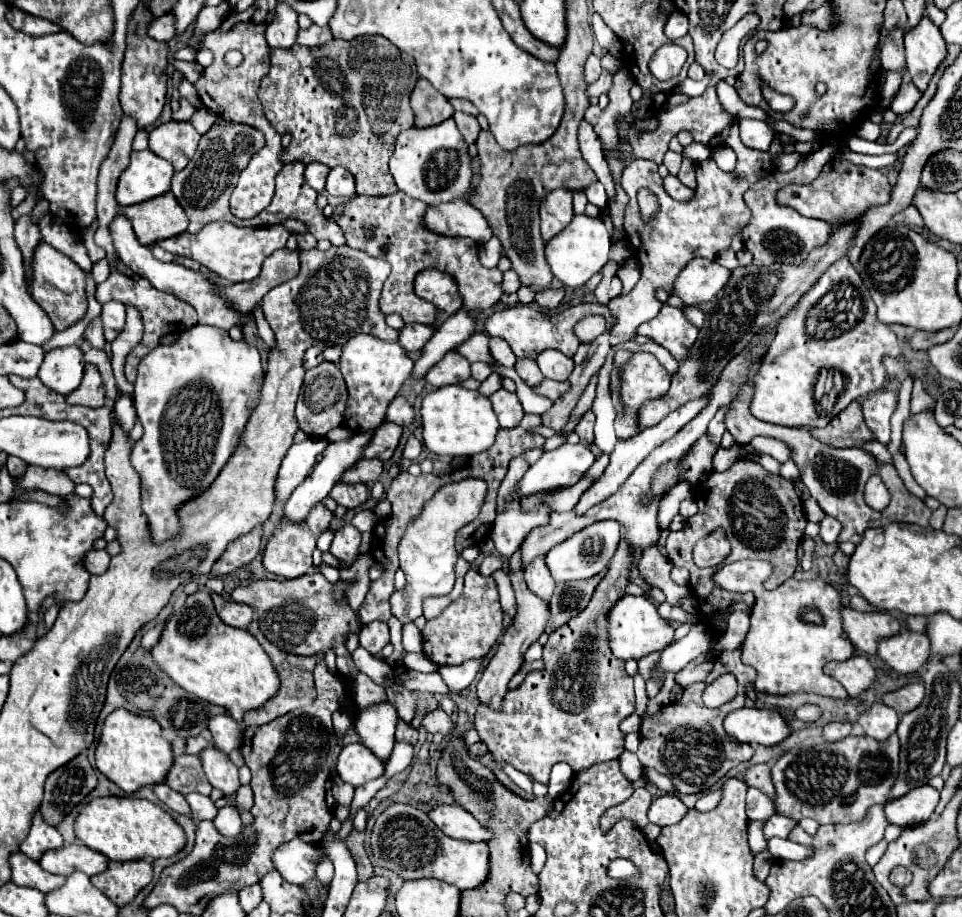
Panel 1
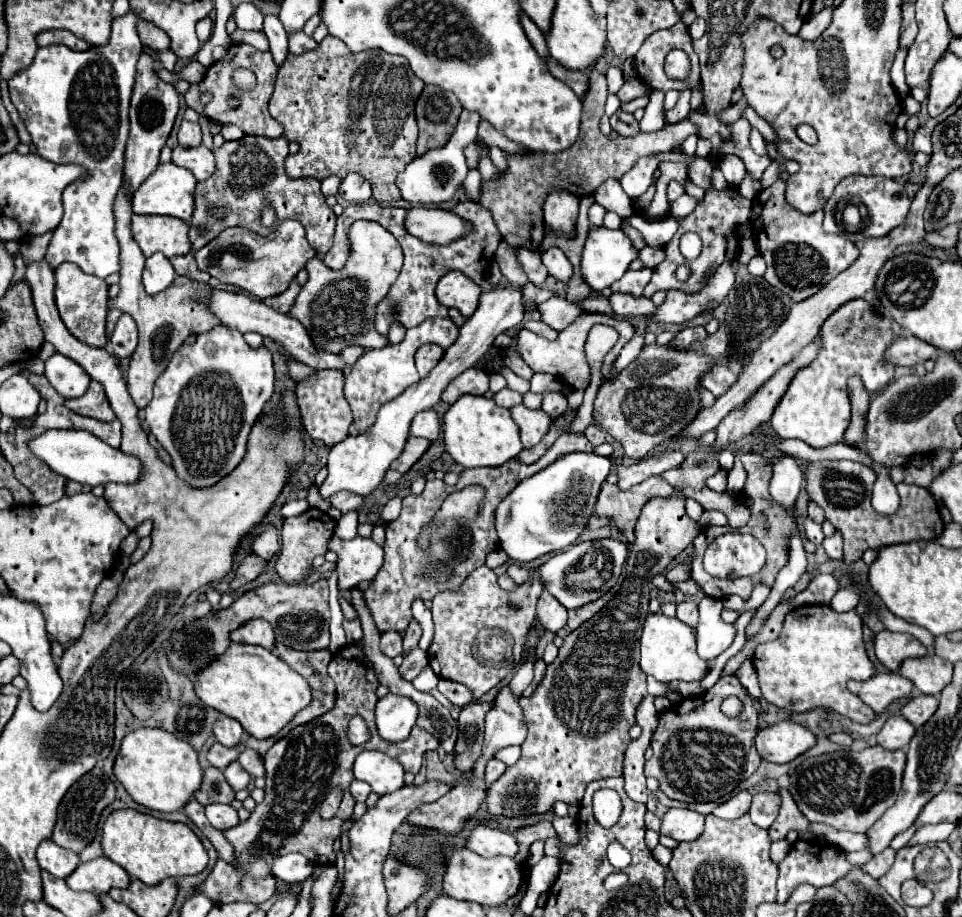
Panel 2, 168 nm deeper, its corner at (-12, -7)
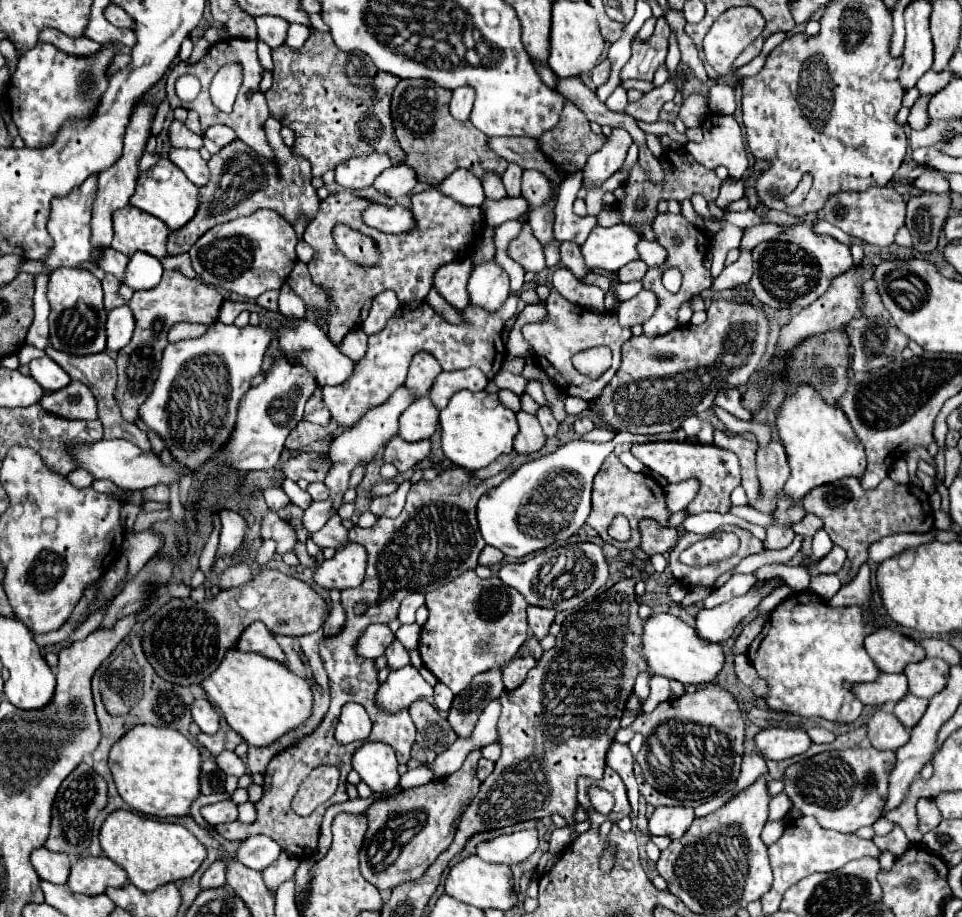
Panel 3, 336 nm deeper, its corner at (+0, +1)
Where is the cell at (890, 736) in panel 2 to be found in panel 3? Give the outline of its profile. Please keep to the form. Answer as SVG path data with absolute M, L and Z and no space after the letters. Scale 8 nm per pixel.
M878 709L868 721L868 739L880 751L896 751L910 739L910 731L892 713Z

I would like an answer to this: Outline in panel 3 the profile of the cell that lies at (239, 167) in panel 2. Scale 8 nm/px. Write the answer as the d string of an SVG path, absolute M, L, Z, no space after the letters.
M268 117L266 135L276 151L276 159L278 159L276 165L264 161L264 157L260 157L254 149L240 143L238 139L210 159L208 165L212 175L210 175L210 183L204 189L200 189L200 209L196 217L188 225L184 225L184 229L178 229L176 233L168 235L166 255L186 253L214 225L252 215L258 209L272 209L290 223L294 223L296 217L302 213L308 217L316 215L320 207L320 199L316 195L316 189L310 185L312 181L310 161L302 155L296 155L294 151L290 151L290 147L284 145L280 137L280 127L282 127L280 121Z

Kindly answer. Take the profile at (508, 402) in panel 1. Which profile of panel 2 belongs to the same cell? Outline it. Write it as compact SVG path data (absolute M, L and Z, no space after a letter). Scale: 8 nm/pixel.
M514 405L510 409L510 415L520 429L520 439L524 447L534 447L552 423L542 409L528 409L524 405Z

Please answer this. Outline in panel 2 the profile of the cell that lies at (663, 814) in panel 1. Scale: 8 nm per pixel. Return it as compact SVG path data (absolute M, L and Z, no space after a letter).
M686 807L680 809L668 809L662 817L662 835L670 835L676 841L692 841L700 837L704 831L704 815L690 811Z

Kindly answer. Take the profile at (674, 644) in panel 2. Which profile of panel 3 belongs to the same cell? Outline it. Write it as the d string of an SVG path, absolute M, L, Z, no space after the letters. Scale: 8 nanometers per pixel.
M660 613L644 623L644 655L648 659L648 669L656 675L680 681L684 685L706 685L712 683L724 665L724 649L720 643L704 641L696 635L696 629L686 625L682 619Z

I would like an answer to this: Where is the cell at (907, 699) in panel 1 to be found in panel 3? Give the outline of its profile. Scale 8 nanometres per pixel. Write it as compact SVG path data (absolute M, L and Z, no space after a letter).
M908 693L908 697L904 697L904 701L898 701L896 707L894 707L894 715L898 717L898 721L906 727L906 729L912 729L924 715L928 707L928 701L924 699L918 699L918 697L912 697Z

